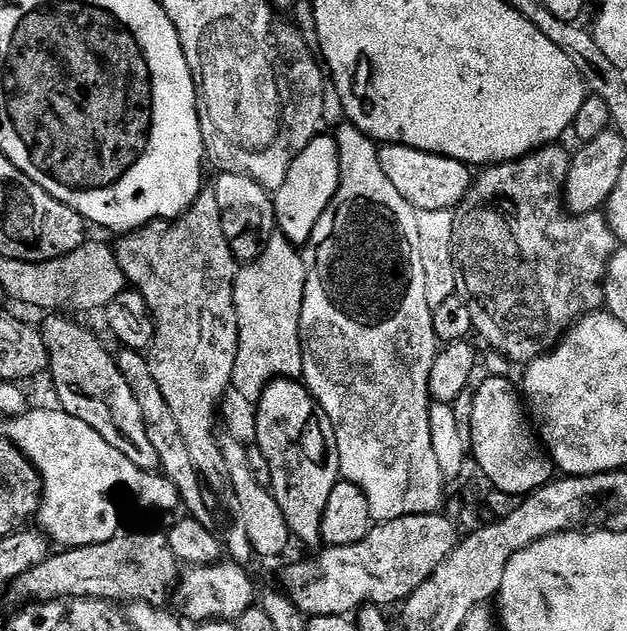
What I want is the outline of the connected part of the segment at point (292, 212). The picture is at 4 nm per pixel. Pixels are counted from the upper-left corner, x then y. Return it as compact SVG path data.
M319 134L296 154L292 166L288 166L284 182L273 193L274 218L281 235L288 237L296 246L305 246L320 222L320 214L328 210L340 182L338 142L333 135Z

